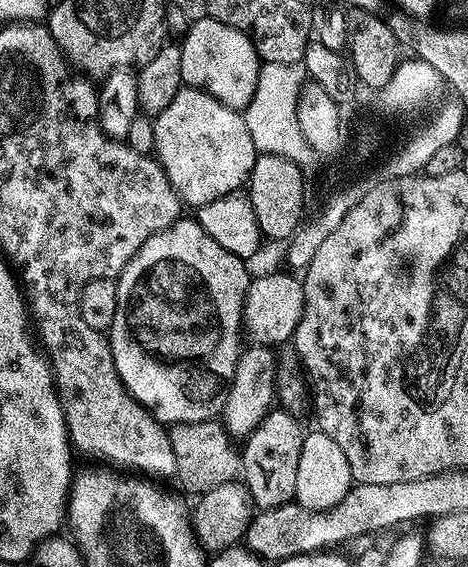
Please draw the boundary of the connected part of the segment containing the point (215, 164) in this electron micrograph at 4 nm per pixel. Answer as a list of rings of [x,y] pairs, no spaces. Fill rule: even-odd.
[[[182,87],[175,95],[175,99],[171,99],[171,104],[156,114],[153,126],[155,156],[161,162],[173,190],[186,206],[206,205],[223,195],[238,192],[248,182],[258,152],[251,139],[251,131],[247,131],[244,116],[238,110],[227,107],[219,99],[207,95],[201,89]]]

